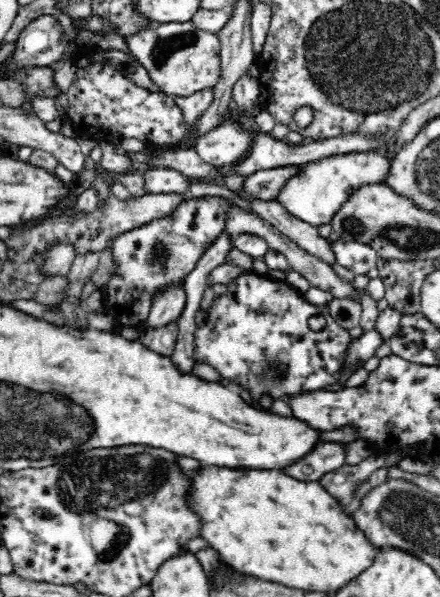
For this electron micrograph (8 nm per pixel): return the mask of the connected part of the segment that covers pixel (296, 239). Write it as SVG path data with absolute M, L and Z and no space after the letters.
M252 198L252 200L245 201L253 212L272 223L298 247L326 261L329 265L335 262L330 241L320 236L316 226L296 218L277 200L255 200Z

